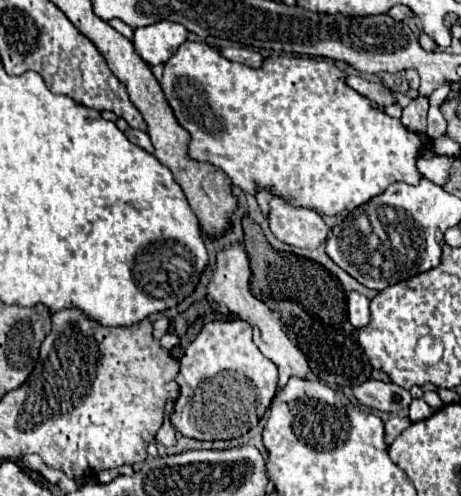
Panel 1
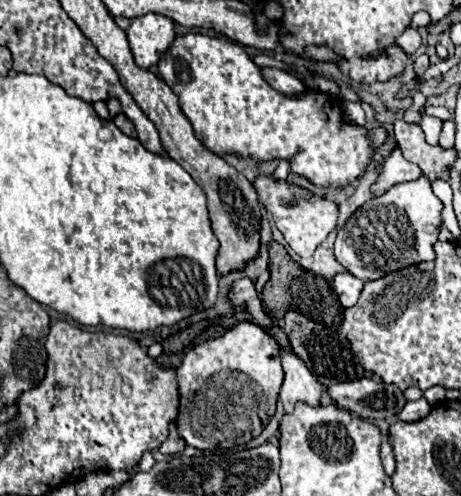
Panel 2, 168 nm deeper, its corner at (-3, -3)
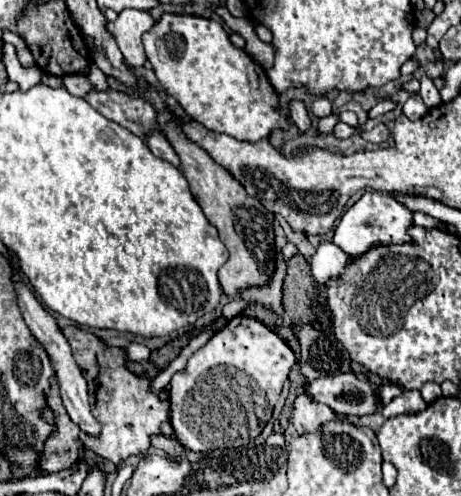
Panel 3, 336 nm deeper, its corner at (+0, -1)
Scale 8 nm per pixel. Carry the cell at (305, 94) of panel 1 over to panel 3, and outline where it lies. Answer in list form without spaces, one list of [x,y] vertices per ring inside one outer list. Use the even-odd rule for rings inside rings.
[[[165,13],[143,37],[147,59],[163,89],[203,127],[237,141],[257,143],[275,129],[287,131],[291,121],[281,113],[279,95],[265,71],[245,51],[233,47],[217,21]]]

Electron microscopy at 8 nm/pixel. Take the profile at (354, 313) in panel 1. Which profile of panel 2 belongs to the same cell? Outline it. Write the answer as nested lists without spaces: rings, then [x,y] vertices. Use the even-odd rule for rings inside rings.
[[[348,271],[338,273],[338,275],[332,279],[332,289],[334,289],[334,293],[338,295],[342,307],[352,307],[352,305],[356,305],[362,287],[364,287],[364,281],[356,279],[356,277],[354,277],[352,273],[348,273]]]

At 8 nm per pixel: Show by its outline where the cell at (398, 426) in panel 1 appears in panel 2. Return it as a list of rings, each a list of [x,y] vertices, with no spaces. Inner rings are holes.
[[[388,441],[382,443],[382,465],[386,475],[390,477],[394,473],[394,453],[392,453],[392,445]]]

